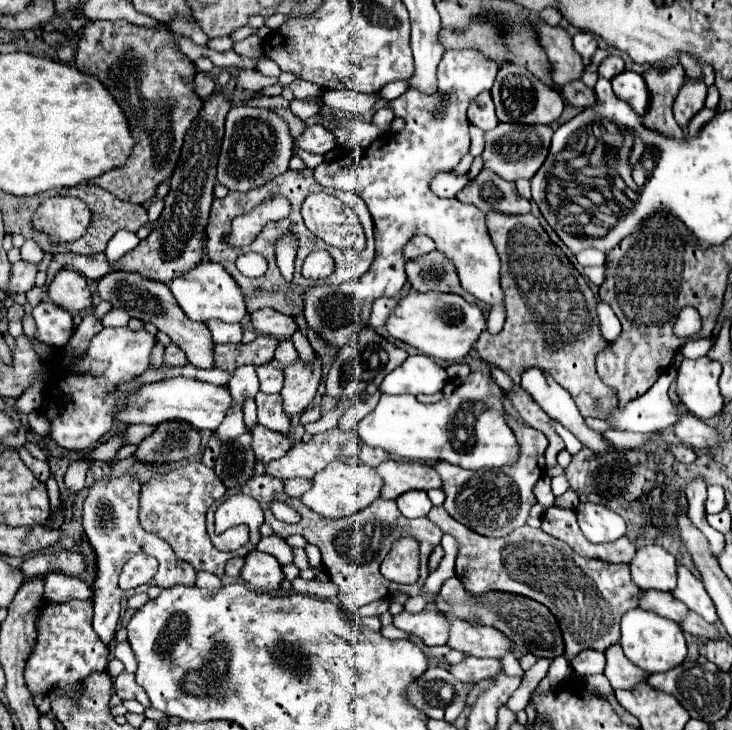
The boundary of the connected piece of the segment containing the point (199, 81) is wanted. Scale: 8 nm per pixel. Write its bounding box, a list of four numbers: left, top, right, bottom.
[194,72,214,98]

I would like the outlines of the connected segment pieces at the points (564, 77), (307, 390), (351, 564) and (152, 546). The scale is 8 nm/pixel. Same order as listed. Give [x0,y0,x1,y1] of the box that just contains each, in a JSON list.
[[534,18,584,86],[280,358,322,418],[238,474,442,612],[82,474,196,644]]

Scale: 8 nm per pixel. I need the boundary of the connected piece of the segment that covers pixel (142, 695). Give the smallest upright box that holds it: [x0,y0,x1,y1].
[114,672,150,708]

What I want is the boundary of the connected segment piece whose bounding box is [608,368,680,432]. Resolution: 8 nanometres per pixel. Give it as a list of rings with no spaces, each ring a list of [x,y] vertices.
[[[675,368],[670,369],[669,372],[664,372],[646,394],[642,394],[640,398],[628,402],[624,410],[616,408],[616,412],[608,418],[608,424],[612,428],[632,430],[632,432],[656,432],[656,430],[664,430],[668,426],[672,426],[680,418],[680,408],[668,396],[668,386],[676,380],[676,376],[677,369]]]

